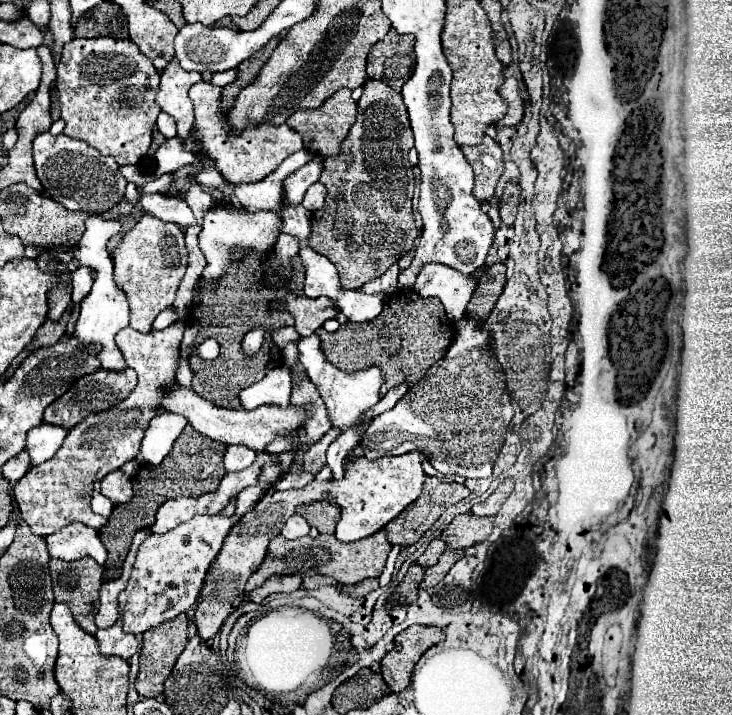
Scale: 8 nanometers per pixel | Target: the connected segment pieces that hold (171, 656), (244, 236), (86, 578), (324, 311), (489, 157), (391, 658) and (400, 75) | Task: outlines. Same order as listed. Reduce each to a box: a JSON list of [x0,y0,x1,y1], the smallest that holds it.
[[135,614,187,698],[199,206,281,280],[49,558,103,634],[281,296,341,336],[461,136,503,202],[381,626,445,692],[367,30,415,92]]

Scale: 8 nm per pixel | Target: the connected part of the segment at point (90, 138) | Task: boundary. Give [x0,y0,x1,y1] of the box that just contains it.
[57,36,161,166]

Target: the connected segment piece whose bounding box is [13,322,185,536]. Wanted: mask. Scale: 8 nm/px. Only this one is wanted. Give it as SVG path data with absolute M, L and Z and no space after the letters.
M177 322L163 330L151 330L149 334L141 334L129 326L117 332L115 342L123 352L127 366L137 372L139 382L129 398L125 398L121 404L105 412L89 414L79 424L75 424L57 454L39 466L31 466L29 472L15 484L15 500L31 532L39 536L49 536L77 520L91 528L103 528L103 524L107 524L105 518L97 516L91 510L89 502L93 494L93 484L107 476L107 472L113 472L135 458L135 452L139 450L139 438L143 438L143 432L147 430L147 424L159 406L157 388L175 384L183 332L183 322Z

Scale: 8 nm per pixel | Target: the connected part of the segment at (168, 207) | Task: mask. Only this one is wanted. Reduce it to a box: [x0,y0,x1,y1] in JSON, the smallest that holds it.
[141,194,195,226]

